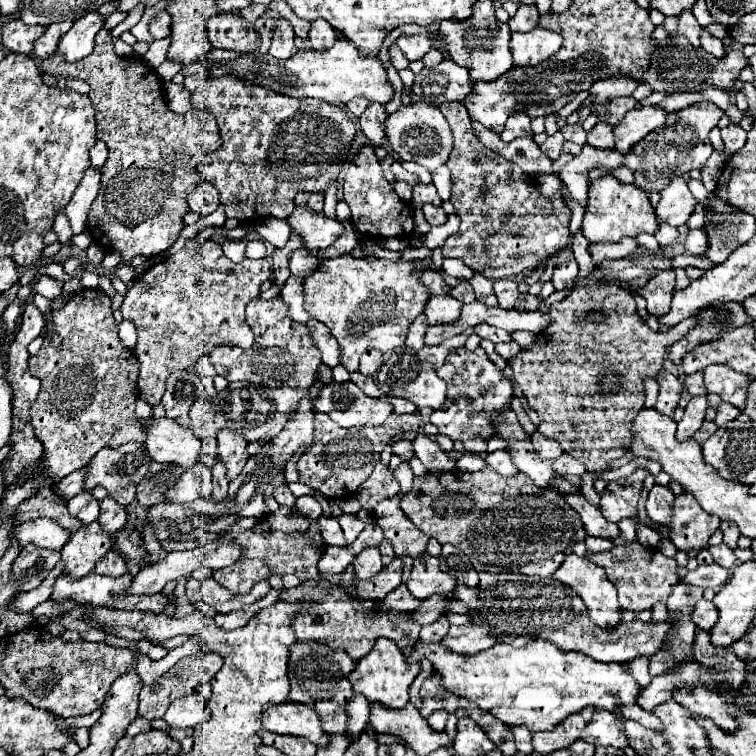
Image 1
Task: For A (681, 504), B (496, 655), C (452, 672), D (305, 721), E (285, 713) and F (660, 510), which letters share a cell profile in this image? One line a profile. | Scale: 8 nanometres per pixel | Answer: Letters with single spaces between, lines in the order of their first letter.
A
B C
D E
F

